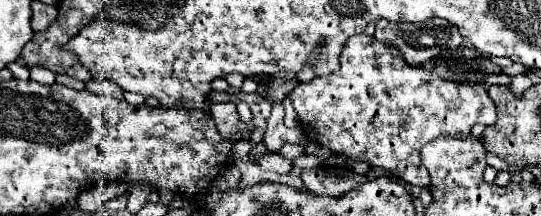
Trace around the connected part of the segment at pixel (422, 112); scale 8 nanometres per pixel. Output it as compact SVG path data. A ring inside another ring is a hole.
M365 33L351 37L343 47L343 61L341 69L331 77L317 77L309 83L299 83L289 97L293 99L293 107L299 117L299 127L307 135L309 141L329 147L337 153L343 153L355 161L367 161L373 167L383 167L395 175L399 175L405 183L417 187L429 187L431 179L423 163L419 161L419 151L425 143L433 141L441 135L451 137L469 137L471 127L481 125L495 125L495 105L485 91L483 85L471 83L453 83L445 81L433 71L409 67L401 53L395 47L379 43L375 37Z

